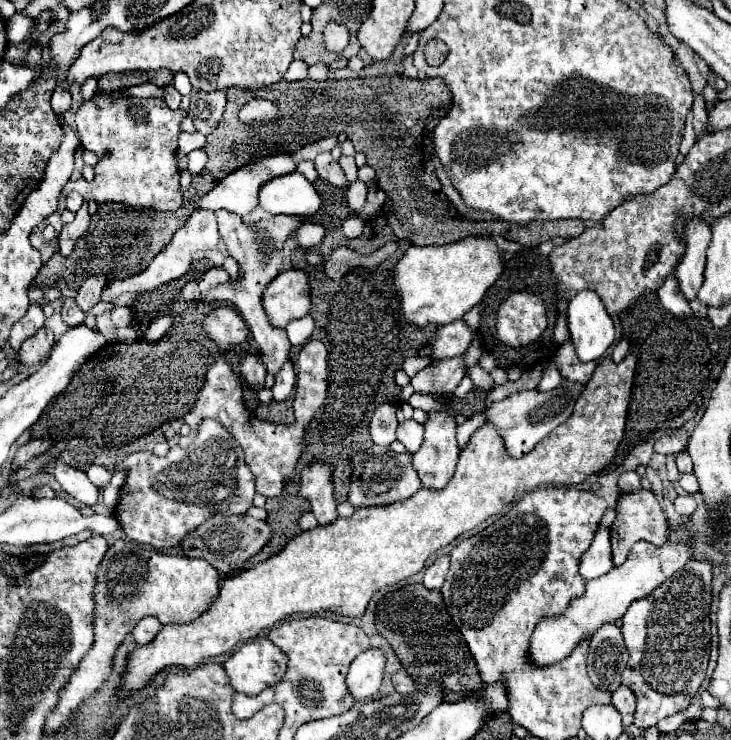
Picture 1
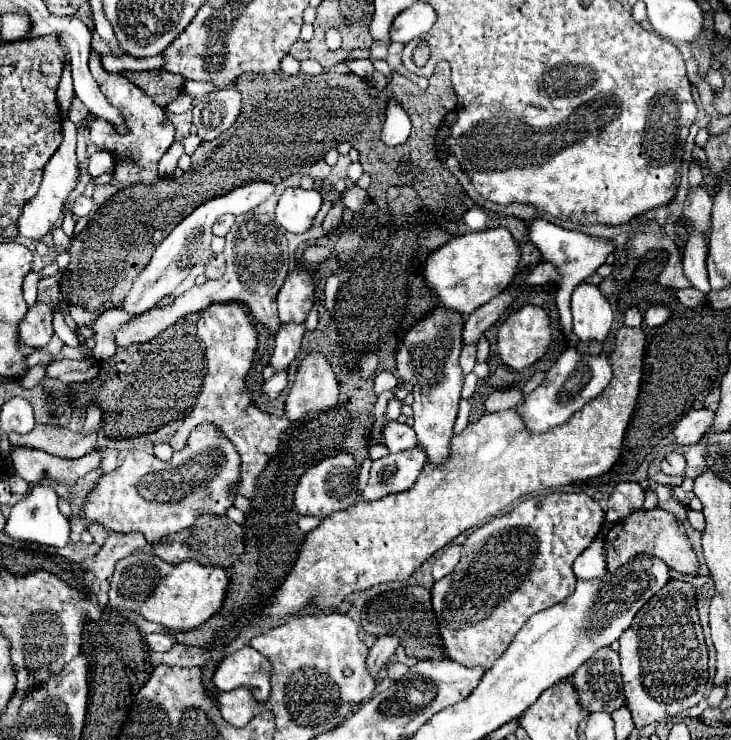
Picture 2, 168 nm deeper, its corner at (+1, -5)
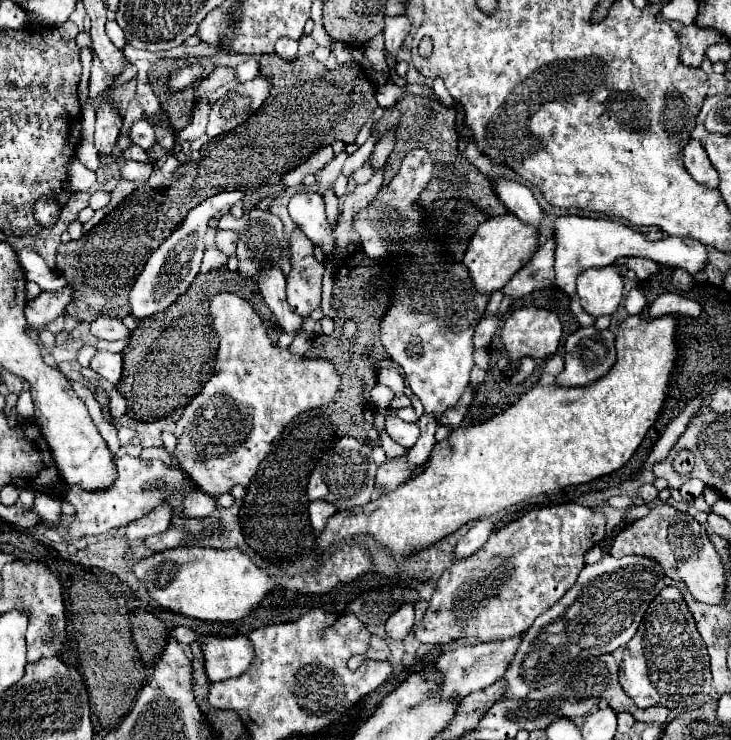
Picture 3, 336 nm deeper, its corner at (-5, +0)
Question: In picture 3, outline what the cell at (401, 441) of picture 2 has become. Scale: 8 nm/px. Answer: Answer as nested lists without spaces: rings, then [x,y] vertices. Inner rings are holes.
[[[387,417],[385,429],[391,435],[391,439],[403,447],[411,447],[419,435],[419,423],[407,423],[399,417]]]

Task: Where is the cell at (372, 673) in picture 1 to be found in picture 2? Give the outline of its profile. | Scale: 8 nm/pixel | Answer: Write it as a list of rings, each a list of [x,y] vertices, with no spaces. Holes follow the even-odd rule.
[[[379,636],[375,640],[375,644],[373,644],[371,652],[369,652],[369,658],[367,658],[367,668],[375,678],[387,666],[387,662],[393,656],[393,652],[397,650],[397,646],[399,646],[397,636]]]

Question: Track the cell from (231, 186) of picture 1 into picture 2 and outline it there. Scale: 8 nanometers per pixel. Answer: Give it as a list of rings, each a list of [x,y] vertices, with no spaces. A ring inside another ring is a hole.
[[[253,182],[253,184],[247,184],[247,186],[241,186],[241,188],[235,188],[223,196],[217,196],[213,200],[209,200],[207,204],[201,204],[199,208],[195,208],[185,220],[181,220],[169,234],[167,238],[155,248],[151,260],[147,262],[147,266],[139,272],[139,276],[135,278],[135,284],[131,286],[125,302],[123,302],[123,310],[127,310],[129,314],[141,314],[141,312],[147,312],[149,308],[157,306],[157,302],[161,298],[165,298],[169,292],[173,292],[189,274],[191,266],[195,262],[201,260],[201,256],[205,254],[205,250],[209,248],[209,232],[211,232],[211,226],[215,224],[215,220],[223,214],[245,214],[253,208],[257,208],[259,204],[263,204],[271,194],[275,192],[275,186],[273,184],[267,184],[267,182]]]

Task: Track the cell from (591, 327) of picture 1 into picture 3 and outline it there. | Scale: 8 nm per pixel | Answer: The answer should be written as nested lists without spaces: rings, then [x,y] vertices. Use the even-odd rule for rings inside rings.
[[[615,265],[585,271],[585,275],[577,279],[577,295],[591,317],[599,319],[603,315],[613,315],[623,301],[623,277]]]

